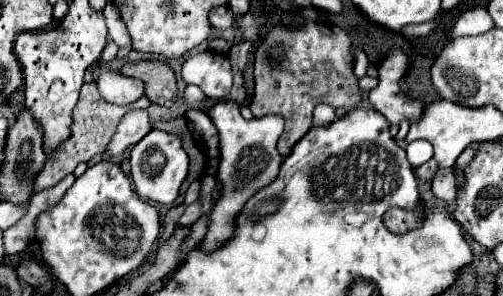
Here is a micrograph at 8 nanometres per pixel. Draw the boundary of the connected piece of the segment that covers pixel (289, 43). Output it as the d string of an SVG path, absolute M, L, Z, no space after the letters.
M307 21L301 29L273 27L261 41L255 51L255 95L249 103L249 109L255 117L281 115L285 119L285 131L279 137L277 149L287 157L293 145L311 129L313 109L319 103L331 107L355 109L363 95L353 75L353 57L351 57L351 39L345 31L337 27L319 25Z

